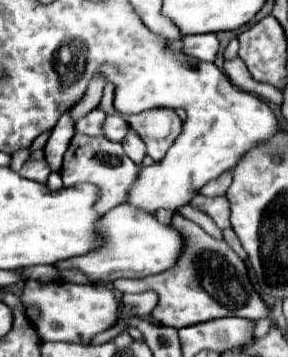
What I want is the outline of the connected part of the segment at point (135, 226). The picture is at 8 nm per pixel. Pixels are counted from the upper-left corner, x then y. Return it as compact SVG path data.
M117 205L107 211L97 223L97 235L101 235L101 243L97 249L55 263L55 267L81 271L93 283L113 283L119 277L145 277L173 267L183 247L183 239L171 225L161 225L155 215L137 211L129 205Z

